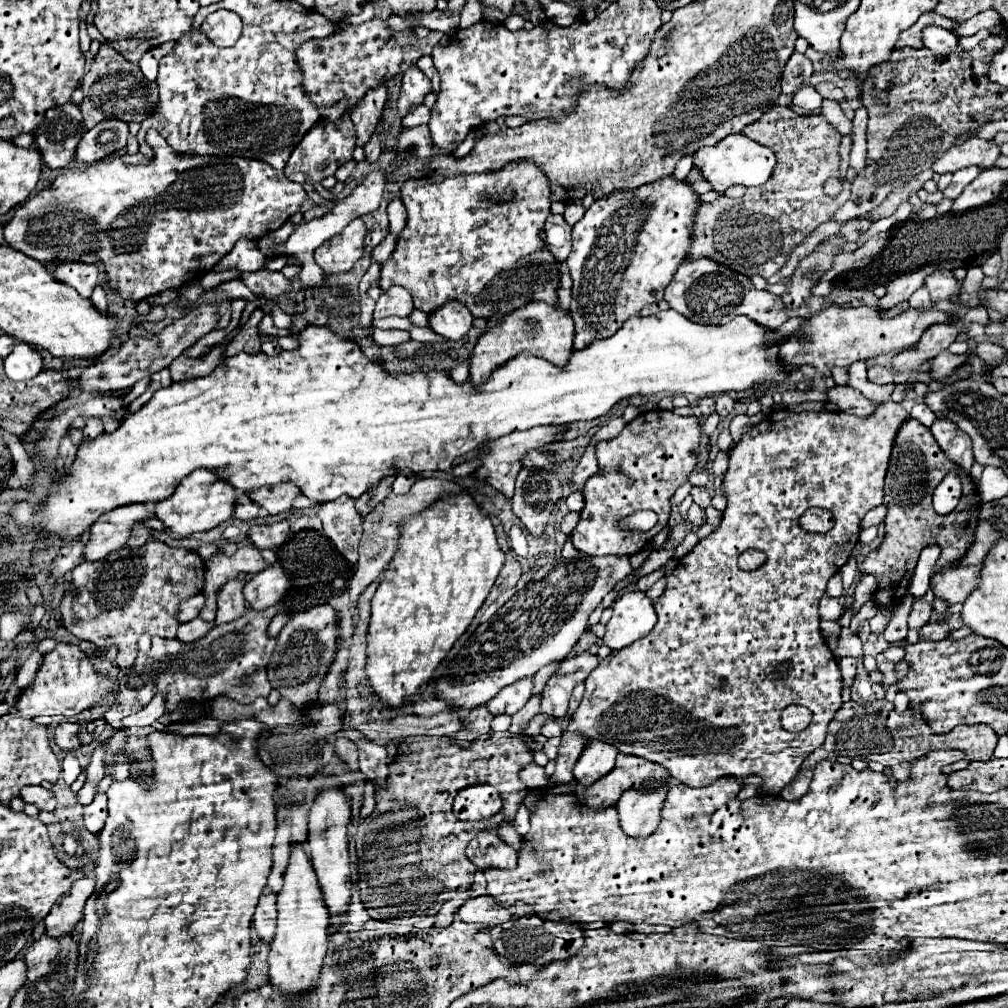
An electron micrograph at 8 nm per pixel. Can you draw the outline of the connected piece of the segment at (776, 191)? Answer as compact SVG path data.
M771 107L761 119L749 123L743 133L751 137L753 141L767 145L775 155L777 155L777 165L775 171L769 179L769 183L757 191L745 193L739 201L731 201L727 197L719 197L715 203L703 203L697 211L695 217L695 229L693 229L693 243L689 249L689 257L699 259L699 257L711 257L727 267L731 267L737 273L743 275L761 275L769 279L781 267L787 263L789 253L793 247L797 247L815 227L821 223L829 221L839 207L849 197L849 189L845 187L839 197L829 197L823 191L823 185L829 177L839 177L839 143L841 135L821 117L821 115L807 115L801 117L789 107Z

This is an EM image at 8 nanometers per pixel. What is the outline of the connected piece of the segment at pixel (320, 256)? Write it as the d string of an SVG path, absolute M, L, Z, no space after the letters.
M353 219L339 235L317 247L315 263L325 271L325 275L339 275L349 269L363 257L367 227L363 219Z

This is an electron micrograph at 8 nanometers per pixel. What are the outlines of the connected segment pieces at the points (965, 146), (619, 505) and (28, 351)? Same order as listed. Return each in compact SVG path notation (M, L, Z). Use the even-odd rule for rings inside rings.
M971 137L961 145L953 145L941 159L933 163L935 173L955 173L959 169L977 165L981 169L993 167L997 157L1001 155L999 145L993 139Z
M647 411L635 417L631 423L625 425L625 429L609 439L609 441L599 441L595 445L597 451L597 461L601 475L593 475L587 479L583 487L583 497L585 497L585 507L581 511L581 519L577 527L571 533L571 541L577 551L593 557L605 557L605 555L635 555L639 553L669 521L669 497L689 481L689 473L695 471L697 467L697 457L699 457L699 431L701 431L701 421L695 415L689 417L679 417L671 411ZM639 509L651 509L657 513L659 521L653 529L649 531L629 531L621 527L621 521L629 517L631 513Z
M17 343L15 349L5 357L5 373L13 381L27 381L39 375L43 369L43 357L37 349L27 343Z

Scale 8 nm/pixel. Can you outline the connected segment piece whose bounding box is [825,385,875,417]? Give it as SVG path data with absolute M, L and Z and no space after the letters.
M837 385L833 389L827 389L825 393L827 393L827 399L831 403L835 403L839 407L839 411L843 411L843 413L851 413L857 417L869 417L875 411L873 403L851 387L839 387Z

